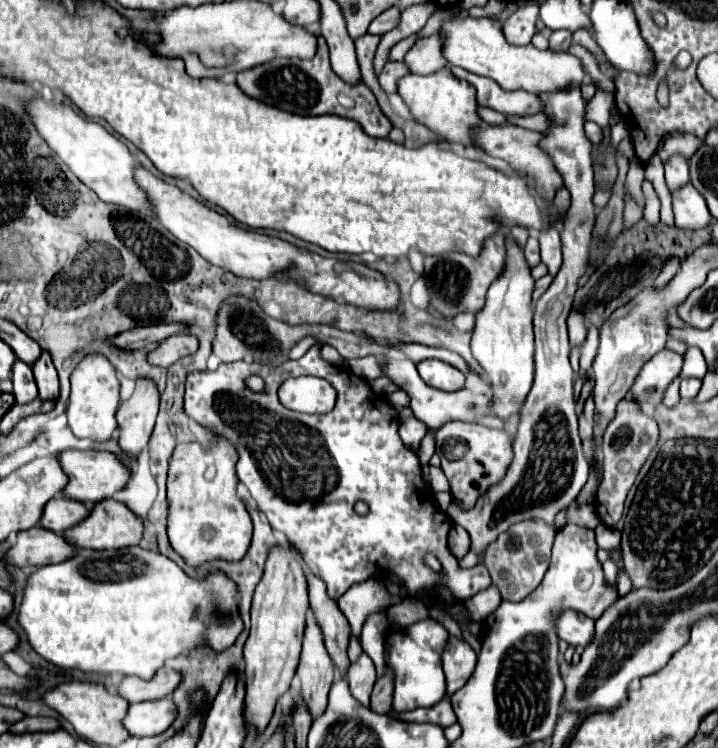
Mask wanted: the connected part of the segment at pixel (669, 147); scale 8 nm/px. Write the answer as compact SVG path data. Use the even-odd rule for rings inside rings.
M673 132L669 136L665 136L663 144L659 146L659 156L665 162L667 156L671 156L671 152L681 152L685 156L691 156L693 150L699 148L699 138L693 134L683 134L683 132Z

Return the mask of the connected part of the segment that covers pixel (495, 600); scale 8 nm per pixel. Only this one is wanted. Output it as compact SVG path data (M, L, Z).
M489 586L487 590L477 592L477 596L471 596L471 600L467 600L465 604L469 606L473 620L485 620L499 606L499 602L499 592L495 592L495 586Z

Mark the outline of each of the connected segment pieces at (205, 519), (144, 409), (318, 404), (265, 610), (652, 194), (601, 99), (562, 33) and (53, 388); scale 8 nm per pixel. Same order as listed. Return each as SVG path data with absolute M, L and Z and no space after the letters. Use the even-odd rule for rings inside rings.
M213 434L207 450L197 442L183 442L173 450L167 476L167 536L173 550L191 568L199 568L213 560L239 562L251 546L251 516L237 496L237 460L237 446L219 434Z
M137 380L135 392L125 406L117 410L119 448L127 458L139 458L149 444L159 408L159 394L153 382Z
M314 376L288 378L279 388L281 404L303 414L325 414L335 406L335 388Z
M275 546L269 552L265 574L255 588L251 606L251 632L245 642L245 718L259 732L269 724L275 702L291 686L291 678L299 664L301 638L307 614L307 582L299 564L299 554L287 546Z
M647 180L643 182L643 194L645 194L645 216L643 218L647 218L647 222L651 224L657 224L661 202L657 198L657 192L653 190L653 186Z
M597 88L597 94L589 100L587 108L587 120L597 122L601 128L609 128L609 108L613 104L613 94L607 94Z
M555 30L549 36L551 50L569 50L571 40L573 40L573 34L569 30Z
M45 350L35 360L33 374L35 374L37 388L39 388L39 396L43 396L43 398L57 398L59 396L59 378L57 378L55 366L51 362L51 356L47 356Z

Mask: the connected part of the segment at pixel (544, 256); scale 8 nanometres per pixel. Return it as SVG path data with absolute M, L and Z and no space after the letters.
M547 228L547 232L539 236L539 244L541 244L541 262L549 268L549 274L555 276L563 264L561 238L557 228Z

